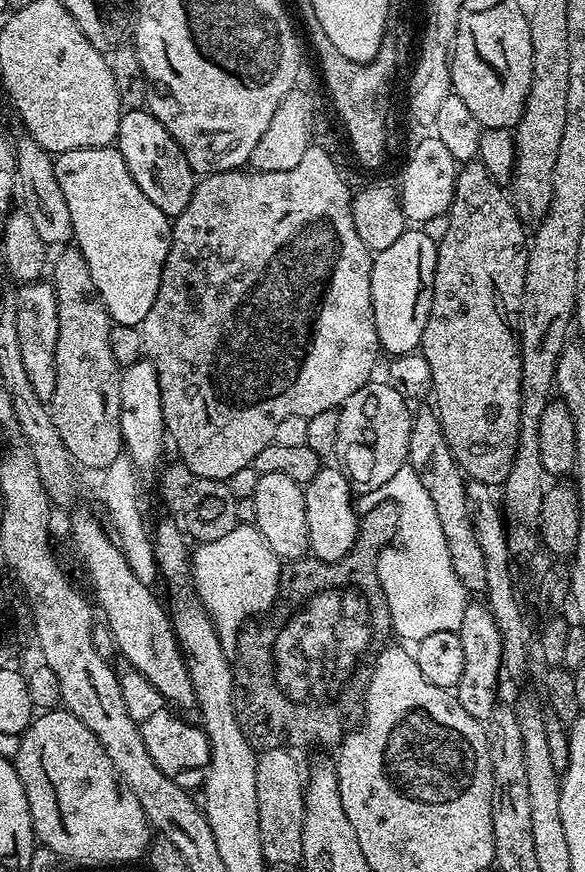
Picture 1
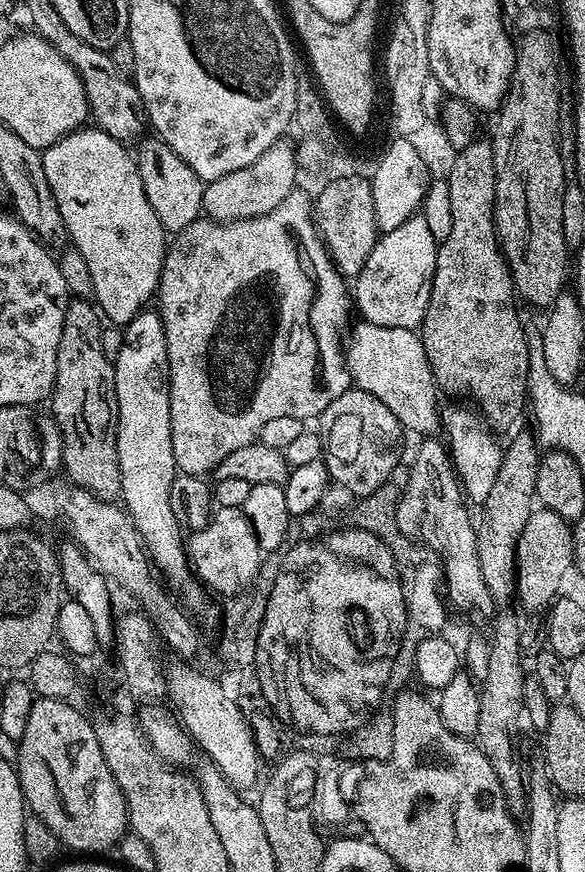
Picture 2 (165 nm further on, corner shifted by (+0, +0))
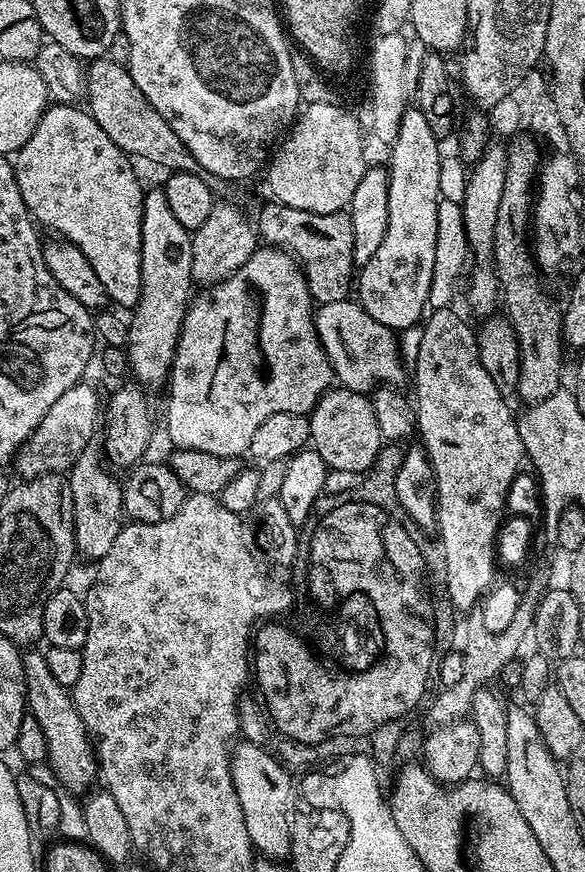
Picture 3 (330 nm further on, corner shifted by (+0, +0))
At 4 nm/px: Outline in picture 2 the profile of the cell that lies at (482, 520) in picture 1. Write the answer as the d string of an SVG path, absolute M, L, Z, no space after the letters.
M365 320L358 322L349 329L344 344L353 383L364 392L374 394L398 418L405 431L410 430L417 436L435 435L442 424L439 391L419 333L411 328L377 326Z

